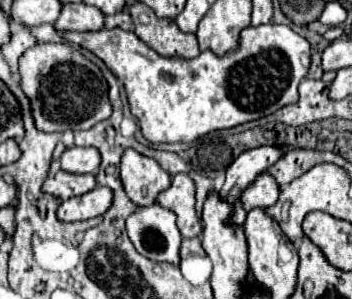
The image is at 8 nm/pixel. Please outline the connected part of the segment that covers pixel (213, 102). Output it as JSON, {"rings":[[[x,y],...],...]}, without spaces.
{"rings":[[[279,24],[249,26],[241,32],[235,50],[223,56],[205,50],[189,60],[165,58],[137,38],[135,32],[121,28],[65,32],[63,38],[91,50],[123,82],[131,114],[139,120],[139,128],[151,144],[193,142],[213,130],[259,120],[287,104],[295,104],[297,86],[311,64],[309,42],[289,26]]]}

